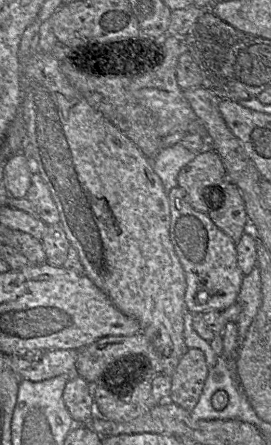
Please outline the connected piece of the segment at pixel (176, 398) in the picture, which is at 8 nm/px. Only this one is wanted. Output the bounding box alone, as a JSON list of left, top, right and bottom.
[169,348,207,412]

